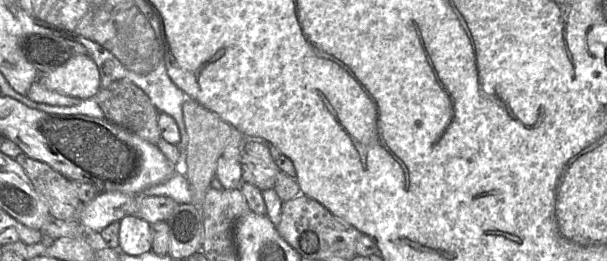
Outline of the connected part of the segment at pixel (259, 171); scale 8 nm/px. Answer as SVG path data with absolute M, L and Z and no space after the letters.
M246 140L240 162L243 183L250 183L262 191L274 188L281 170L274 162L268 144Z

